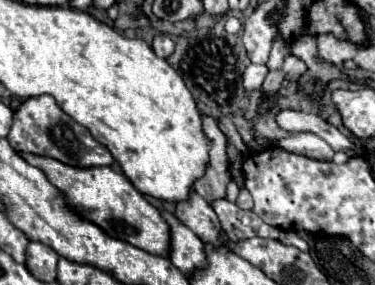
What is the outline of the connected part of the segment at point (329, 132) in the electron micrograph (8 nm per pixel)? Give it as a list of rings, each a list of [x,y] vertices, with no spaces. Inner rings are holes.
[[[282,108],[276,114],[276,122],[282,130],[288,130],[288,132],[312,132],[312,134],[320,136],[336,152],[344,150],[344,148],[356,148],[356,144],[352,140],[348,140],[344,134],[340,134],[336,126],[332,126],[328,120],[320,118],[318,114],[300,112],[294,108]]]

